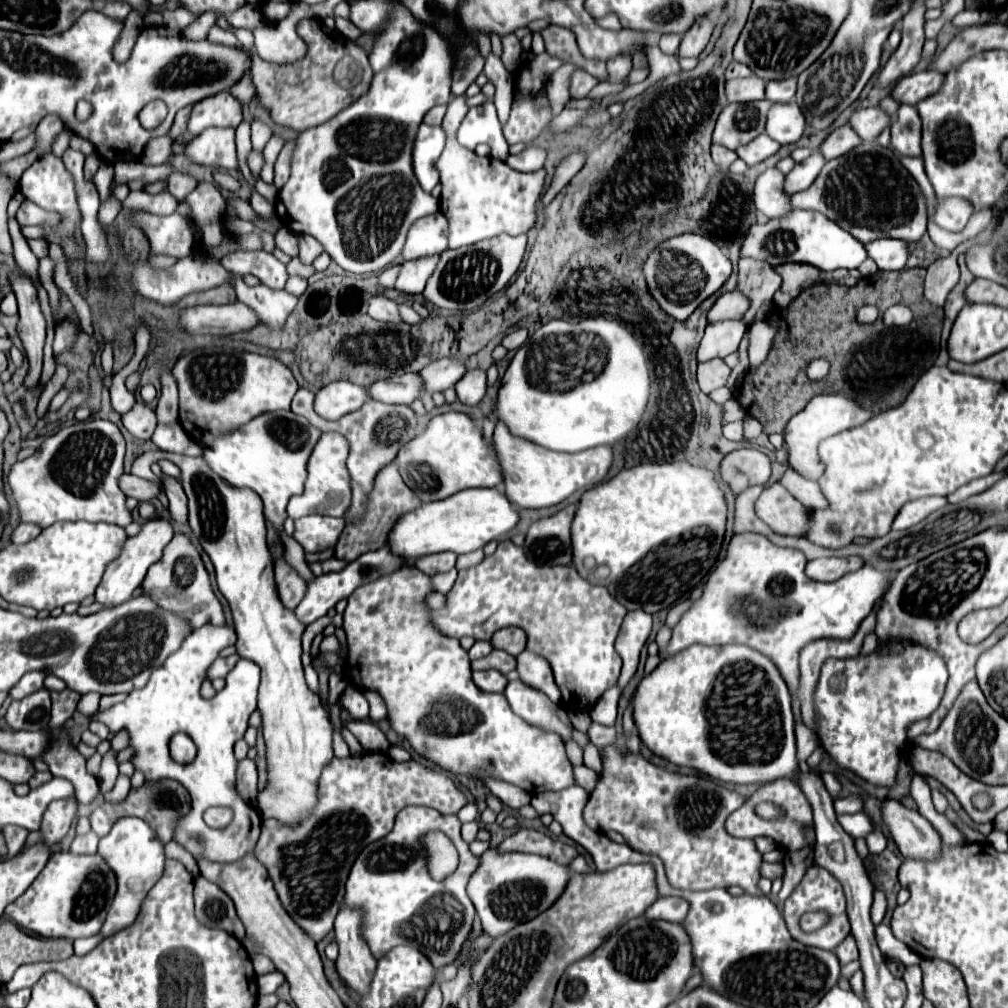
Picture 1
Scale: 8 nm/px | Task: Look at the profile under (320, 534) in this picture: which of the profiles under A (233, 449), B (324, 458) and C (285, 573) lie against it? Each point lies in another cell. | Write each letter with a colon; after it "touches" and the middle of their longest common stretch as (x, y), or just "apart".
A: touches (298, 543)
B: touches (318, 514)
C: apart

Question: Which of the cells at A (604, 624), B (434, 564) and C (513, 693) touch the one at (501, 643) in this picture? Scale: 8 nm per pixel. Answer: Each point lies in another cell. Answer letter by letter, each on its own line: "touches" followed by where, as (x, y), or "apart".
A: touches (512, 626)
B: apart
C: apart

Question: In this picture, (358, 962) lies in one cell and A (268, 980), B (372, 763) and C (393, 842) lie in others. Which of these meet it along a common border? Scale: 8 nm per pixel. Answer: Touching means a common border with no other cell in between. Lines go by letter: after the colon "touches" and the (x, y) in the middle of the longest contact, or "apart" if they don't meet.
A: apart
B: touches (336, 917)
C: touches (360, 929)

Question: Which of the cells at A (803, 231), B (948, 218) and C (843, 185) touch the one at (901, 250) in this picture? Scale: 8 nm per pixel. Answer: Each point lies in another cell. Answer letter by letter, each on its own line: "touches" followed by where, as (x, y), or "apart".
A: touches (866, 251)
B: apart
C: touches (888, 237)

